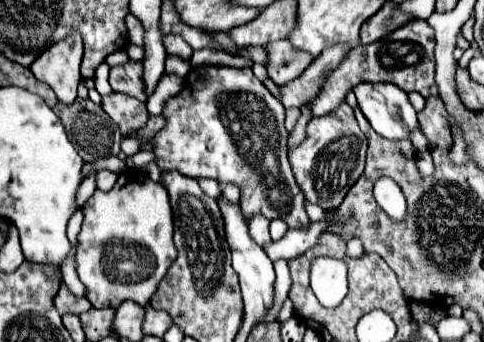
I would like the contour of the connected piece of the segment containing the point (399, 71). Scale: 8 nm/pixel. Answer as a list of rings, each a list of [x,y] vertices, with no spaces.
[[[415,19],[413,23],[407,23],[405,27],[393,31],[391,35],[379,39],[377,43],[355,47],[347,55],[347,59],[333,73],[329,73],[319,97],[309,103],[311,109],[313,109],[313,117],[325,115],[329,111],[335,111],[345,101],[347,93],[355,85],[359,85],[361,81],[391,81],[399,89],[403,89],[407,93],[411,93],[411,91],[421,93],[425,99],[435,95],[437,93],[437,85],[435,85],[433,47],[435,47],[433,29],[429,27],[427,21],[421,21],[421,19]]]

